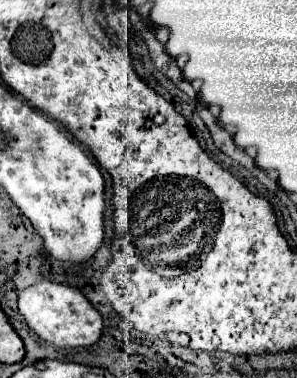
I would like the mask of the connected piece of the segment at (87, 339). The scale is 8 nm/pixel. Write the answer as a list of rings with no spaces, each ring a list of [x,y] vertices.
[[[43,280],[26,288],[18,296],[18,308],[24,314],[28,326],[46,342],[60,348],[92,346],[102,336],[102,316],[88,302],[88,298],[74,286],[66,286]]]

